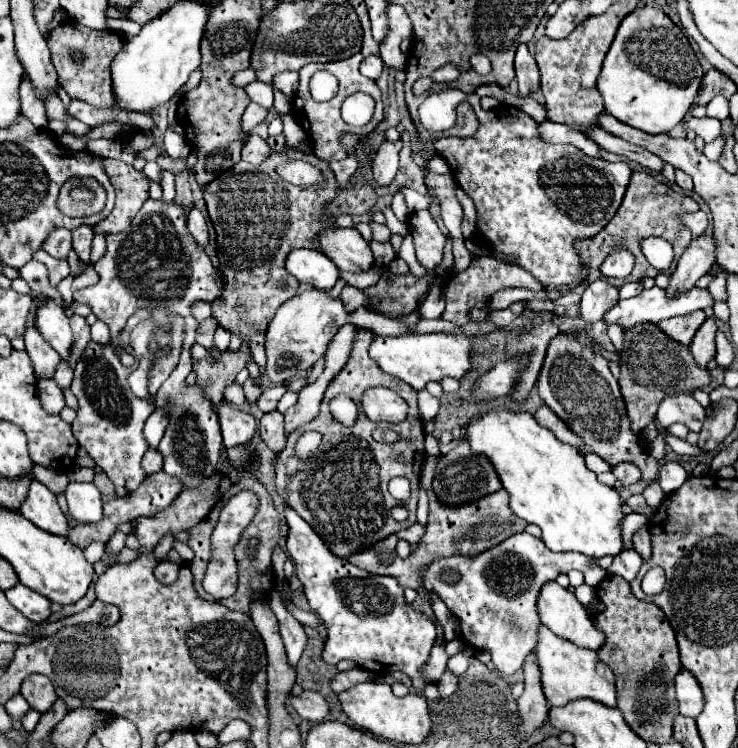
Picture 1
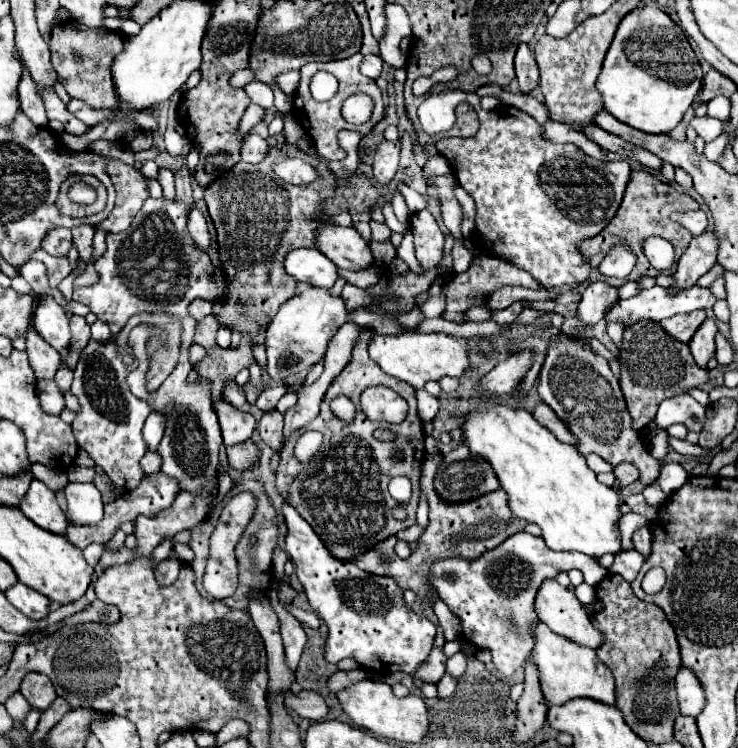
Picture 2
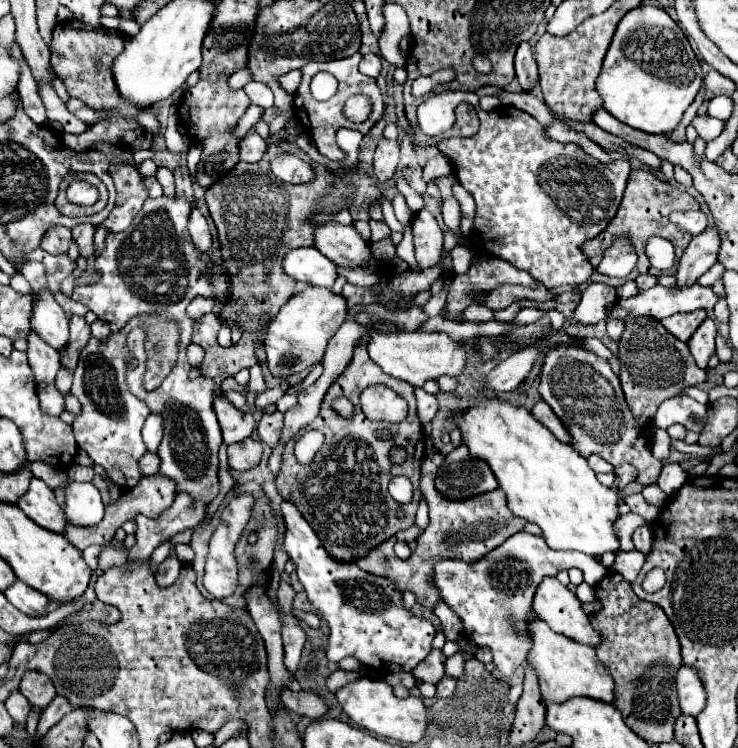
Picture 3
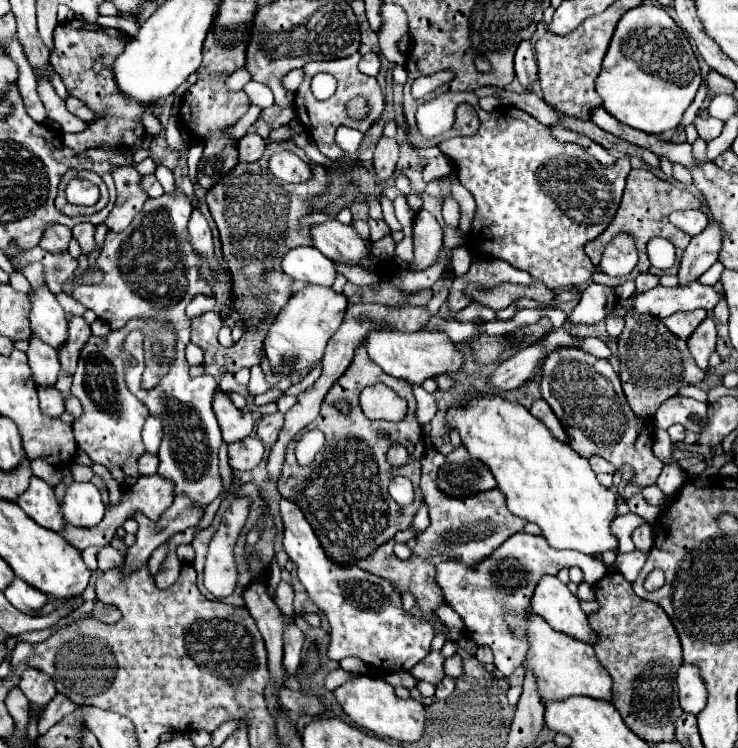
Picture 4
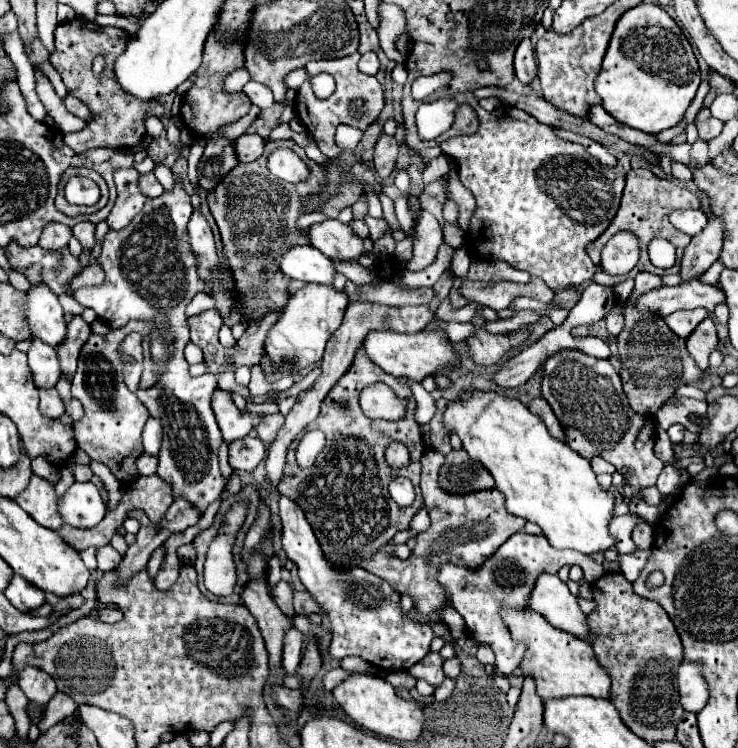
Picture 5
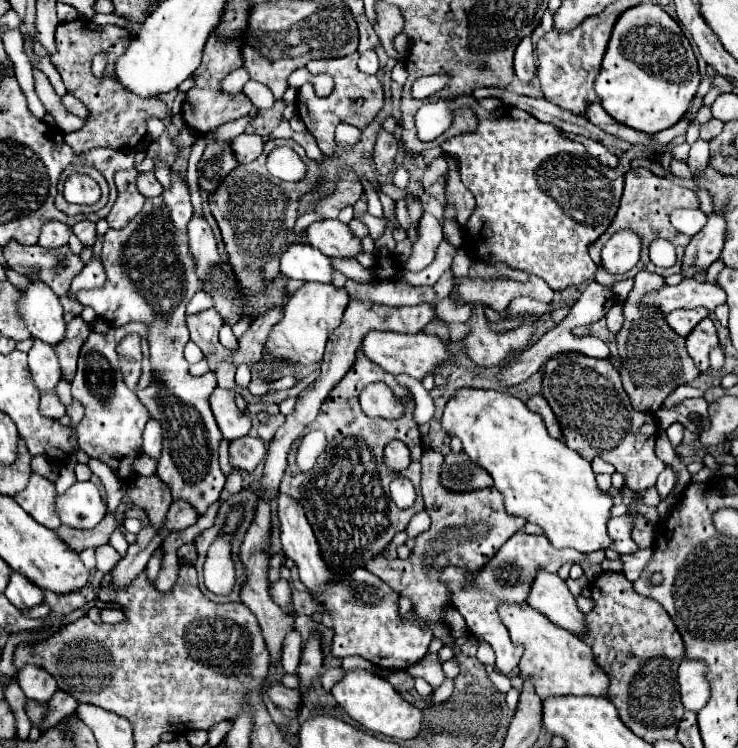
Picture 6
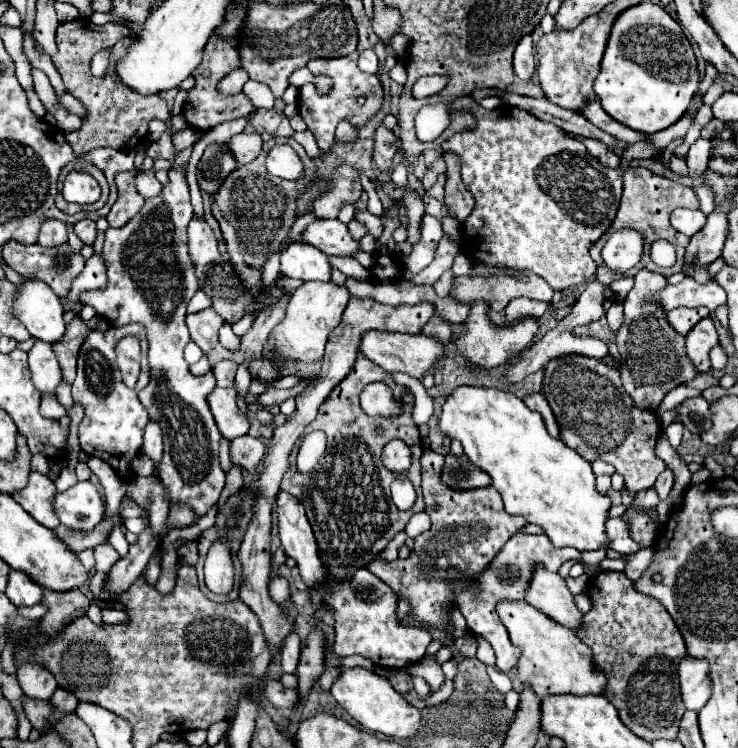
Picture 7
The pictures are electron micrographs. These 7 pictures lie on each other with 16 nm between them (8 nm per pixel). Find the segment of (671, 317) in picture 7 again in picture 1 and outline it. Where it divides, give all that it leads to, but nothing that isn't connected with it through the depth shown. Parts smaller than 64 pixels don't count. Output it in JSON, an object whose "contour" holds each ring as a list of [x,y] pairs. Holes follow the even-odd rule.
{"contour":[[[696,310],[696,312],[686,314],[686,316],[676,316],[676,318],[670,318],[670,320],[662,320],[658,326],[660,326],[660,330],[666,332],[668,338],[676,340],[678,344],[690,346],[696,330],[702,326],[704,320],[706,320],[706,314],[702,310]]]}

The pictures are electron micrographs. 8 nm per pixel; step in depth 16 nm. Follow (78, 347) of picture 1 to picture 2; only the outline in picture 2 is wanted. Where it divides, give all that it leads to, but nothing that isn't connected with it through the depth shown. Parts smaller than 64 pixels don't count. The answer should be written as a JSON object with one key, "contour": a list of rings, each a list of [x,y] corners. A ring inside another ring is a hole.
{"contour":[[[72,316],[70,318],[70,328],[72,328],[72,348],[70,348],[70,356],[64,362],[70,368],[74,368],[82,350],[86,348],[88,340],[90,340],[90,326],[86,324],[86,320],[82,316]]]}

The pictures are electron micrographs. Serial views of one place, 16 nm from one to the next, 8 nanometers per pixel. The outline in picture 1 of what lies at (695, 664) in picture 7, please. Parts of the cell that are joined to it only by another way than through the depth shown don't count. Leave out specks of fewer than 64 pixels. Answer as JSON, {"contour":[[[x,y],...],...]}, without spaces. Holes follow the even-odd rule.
{"contour":[[[680,670],[674,680],[674,688],[676,688],[676,700],[678,700],[680,714],[688,718],[698,718],[704,706],[704,694],[696,678],[690,672]]]}

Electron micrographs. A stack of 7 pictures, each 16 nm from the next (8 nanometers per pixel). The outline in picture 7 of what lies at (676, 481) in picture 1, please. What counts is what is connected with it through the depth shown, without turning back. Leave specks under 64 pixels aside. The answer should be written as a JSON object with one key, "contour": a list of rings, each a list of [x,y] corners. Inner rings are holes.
{"contour":[[[666,468],[666,470],[658,476],[658,480],[656,480],[656,484],[654,484],[660,500],[666,500],[666,498],[668,498],[672,486],[674,486],[674,474],[672,474],[670,468]]]}

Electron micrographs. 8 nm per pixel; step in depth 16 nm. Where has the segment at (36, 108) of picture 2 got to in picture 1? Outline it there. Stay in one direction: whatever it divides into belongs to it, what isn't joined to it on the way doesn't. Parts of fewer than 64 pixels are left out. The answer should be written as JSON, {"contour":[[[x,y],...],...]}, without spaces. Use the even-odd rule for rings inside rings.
{"contour":[[[24,76],[22,84],[20,84],[20,98],[22,98],[22,114],[36,126],[36,128],[46,128],[48,126],[48,118],[44,112],[44,104],[34,96],[34,88],[30,84],[30,80]]]}

